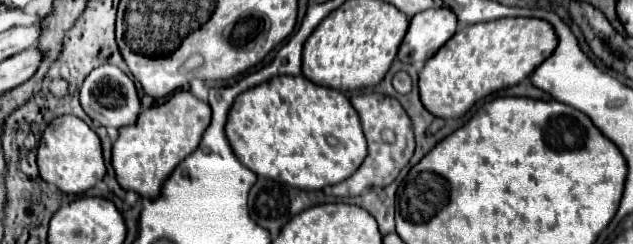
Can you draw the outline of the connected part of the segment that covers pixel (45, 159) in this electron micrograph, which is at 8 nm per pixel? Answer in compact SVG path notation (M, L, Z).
M59 116L45 128L37 152L37 164L43 180L55 184L65 194L83 194L107 174L99 136L77 116Z

